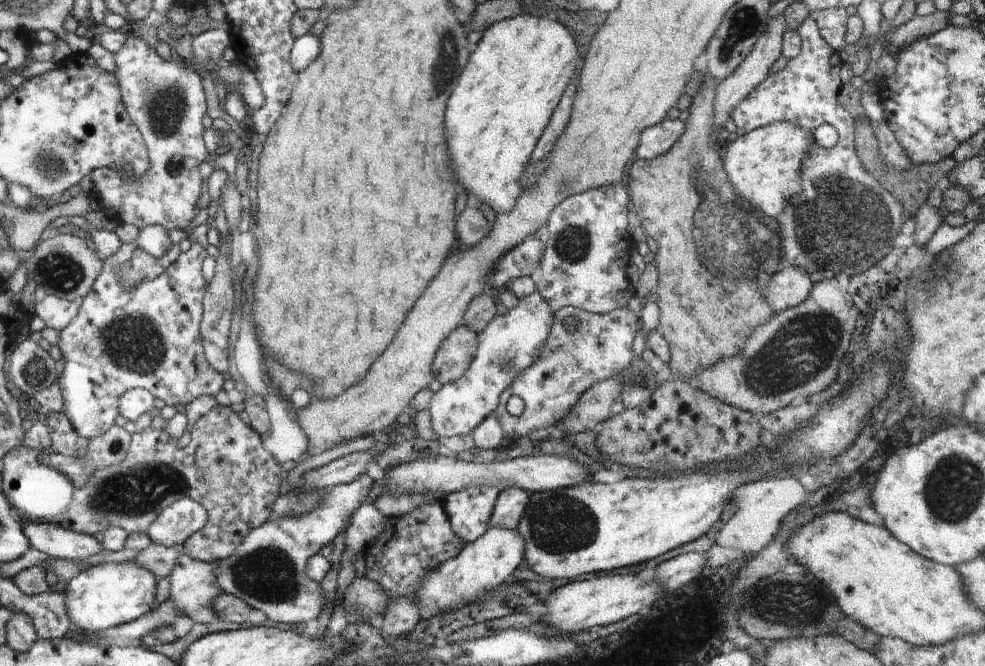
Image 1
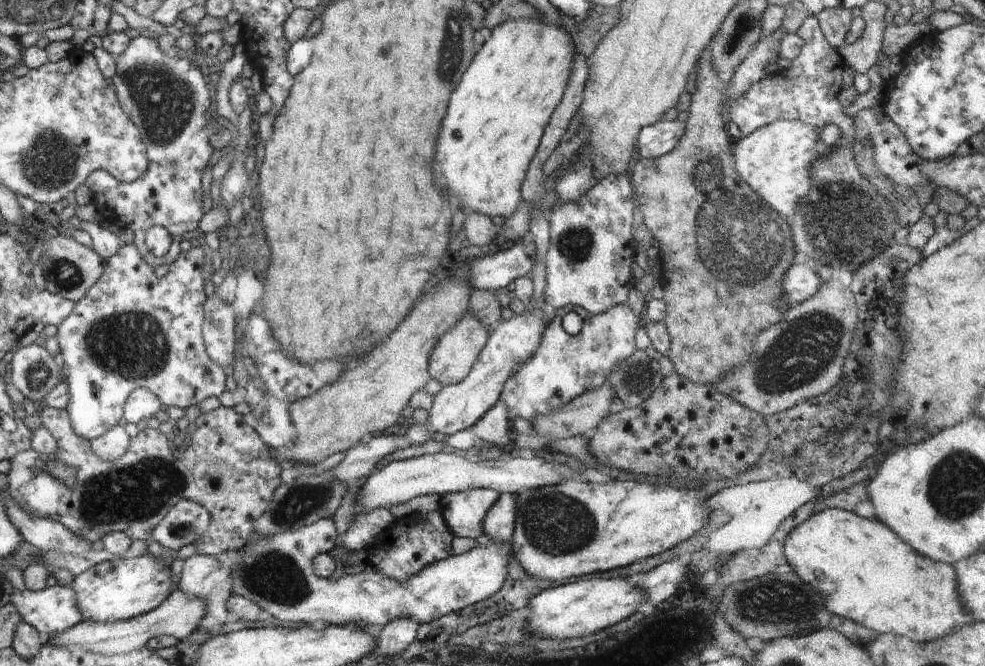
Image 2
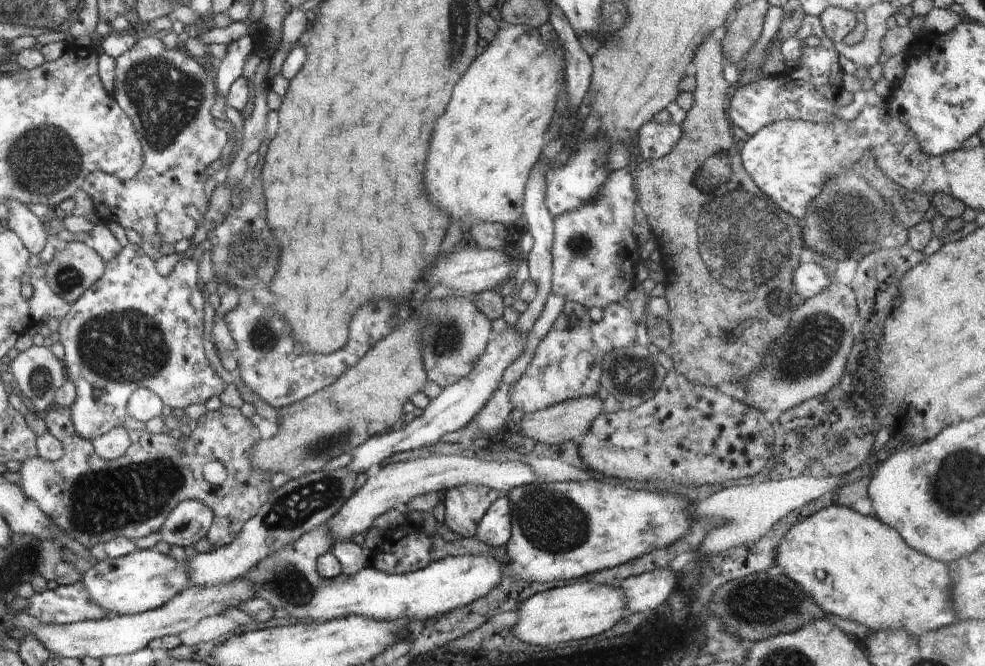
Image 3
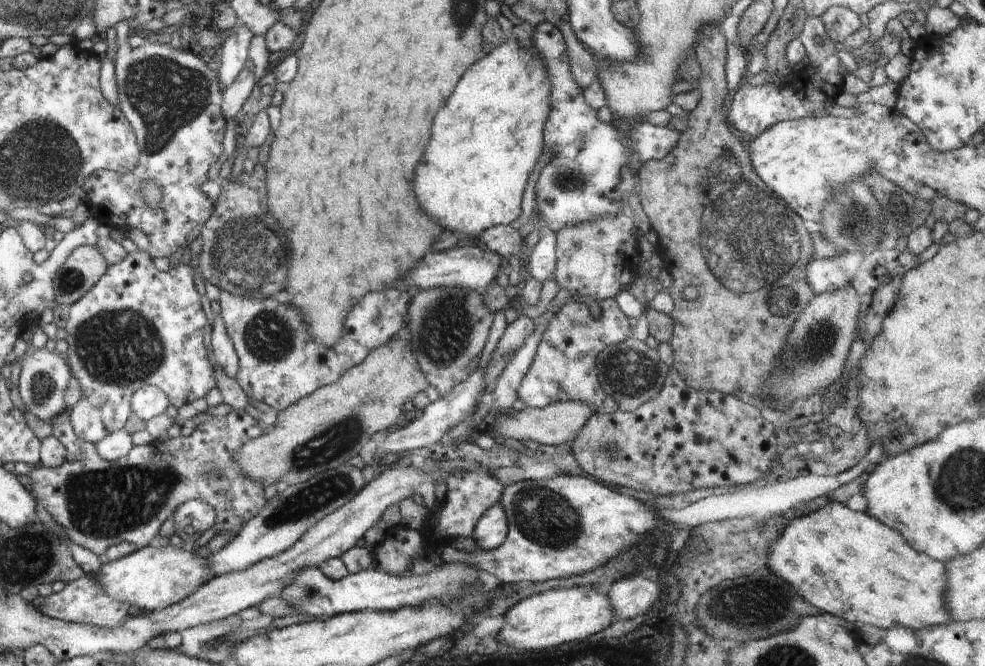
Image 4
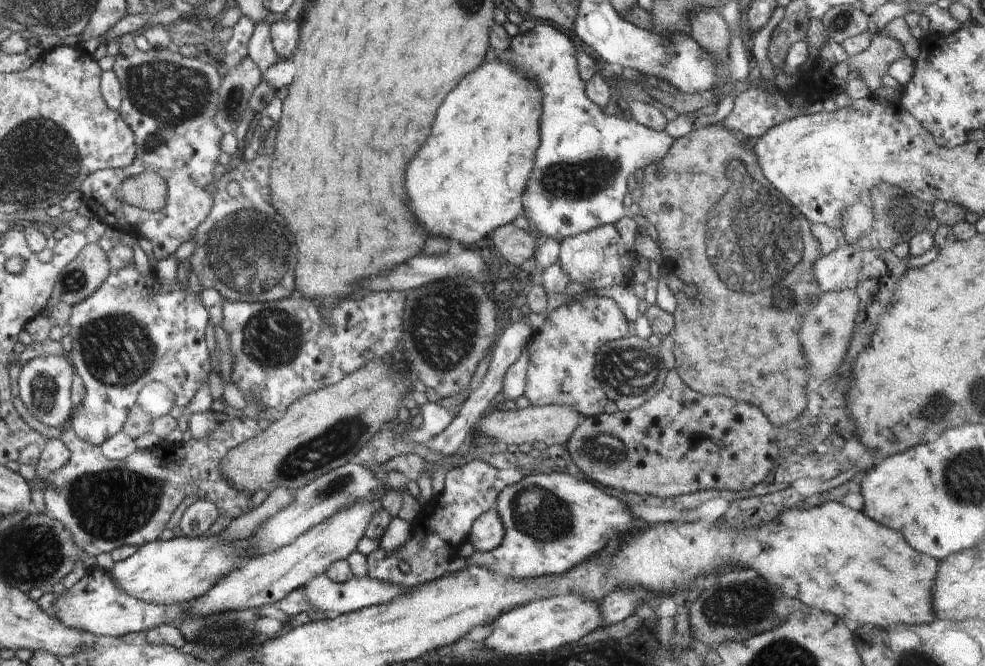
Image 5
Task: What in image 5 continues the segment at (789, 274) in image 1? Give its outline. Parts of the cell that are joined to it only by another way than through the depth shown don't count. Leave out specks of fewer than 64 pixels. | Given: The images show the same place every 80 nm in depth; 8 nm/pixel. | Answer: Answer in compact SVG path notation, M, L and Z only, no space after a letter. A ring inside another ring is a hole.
M855 245L838 246L815 262L815 281L824 292L855 290L862 266L862 249Z

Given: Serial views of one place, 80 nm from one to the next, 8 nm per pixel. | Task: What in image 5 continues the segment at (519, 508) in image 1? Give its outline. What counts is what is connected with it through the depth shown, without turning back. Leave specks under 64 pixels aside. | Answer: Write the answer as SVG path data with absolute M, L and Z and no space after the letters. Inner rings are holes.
M496 509L482 513L471 526L468 540L475 551L485 553L500 546L504 534L504 527Z

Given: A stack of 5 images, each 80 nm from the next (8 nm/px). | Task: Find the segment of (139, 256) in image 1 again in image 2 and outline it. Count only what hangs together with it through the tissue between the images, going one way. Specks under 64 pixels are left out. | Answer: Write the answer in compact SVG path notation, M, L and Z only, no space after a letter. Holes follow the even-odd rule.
M149 33L132 39L128 48L115 59L115 73L110 81L114 90L118 90L117 97L122 98L122 106L126 106L129 117L134 118L134 122L138 122L137 129L142 130L141 142L148 148L149 168L131 183L122 182L107 171L95 170L90 173L86 186L90 188L92 202L104 216L105 222L130 228L134 232L134 243L152 270L158 265L171 265L174 262L181 252L182 238L186 238L186 234L194 234L206 214L206 176L212 169L210 162L218 158L218 146L214 146L215 129L210 129L210 114L206 114L207 110L213 109L211 102L215 98L214 94L210 94L213 80L212 77L206 77L206 70L202 70L198 63L186 57L164 54L156 37ZM156 225L164 227L171 236L168 252L161 257L152 255L145 244L145 234Z

